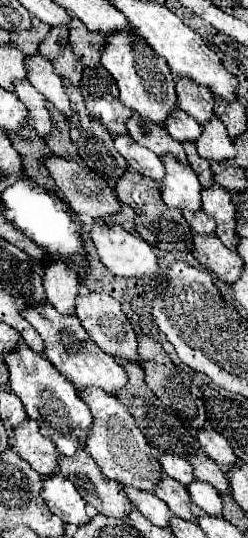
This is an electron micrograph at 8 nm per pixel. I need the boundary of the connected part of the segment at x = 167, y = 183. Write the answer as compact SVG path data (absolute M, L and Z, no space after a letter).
M174 157L164 159L166 179L160 183L162 201L178 211L196 213L202 209L202 185L190 165L178 163Z

